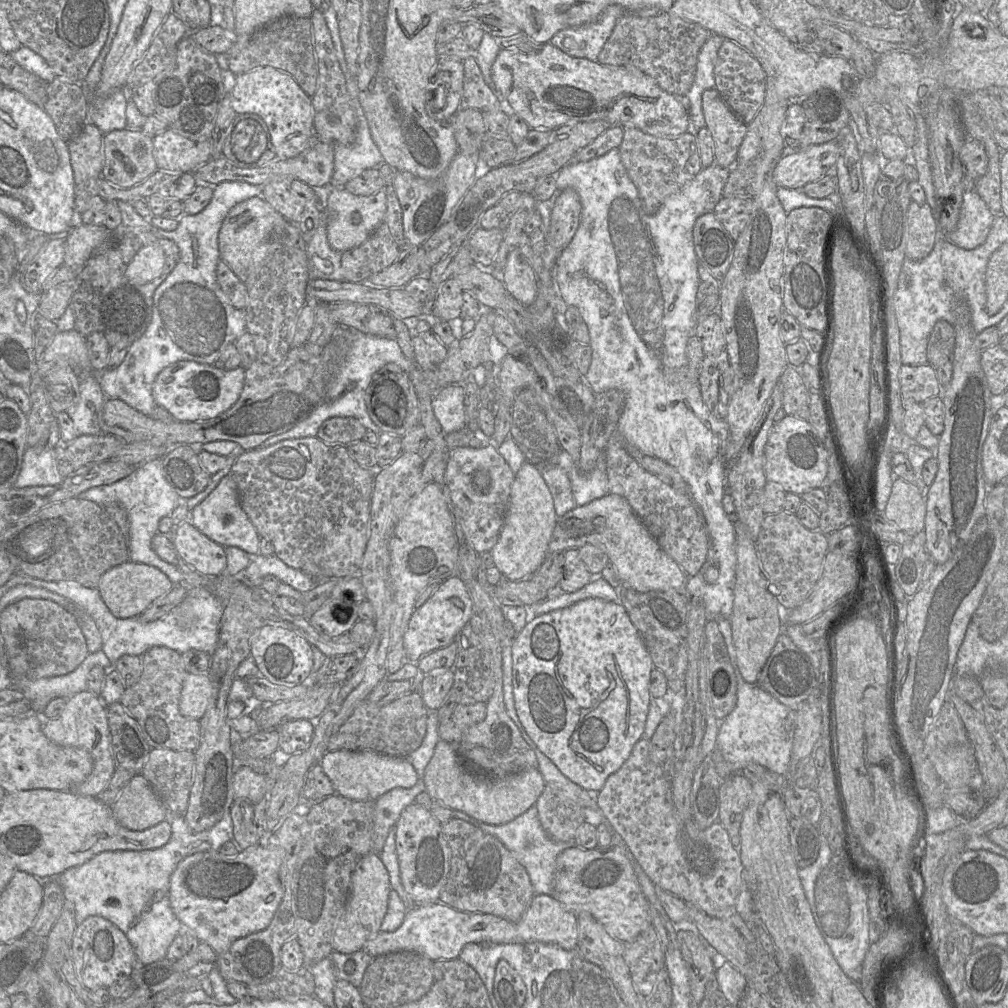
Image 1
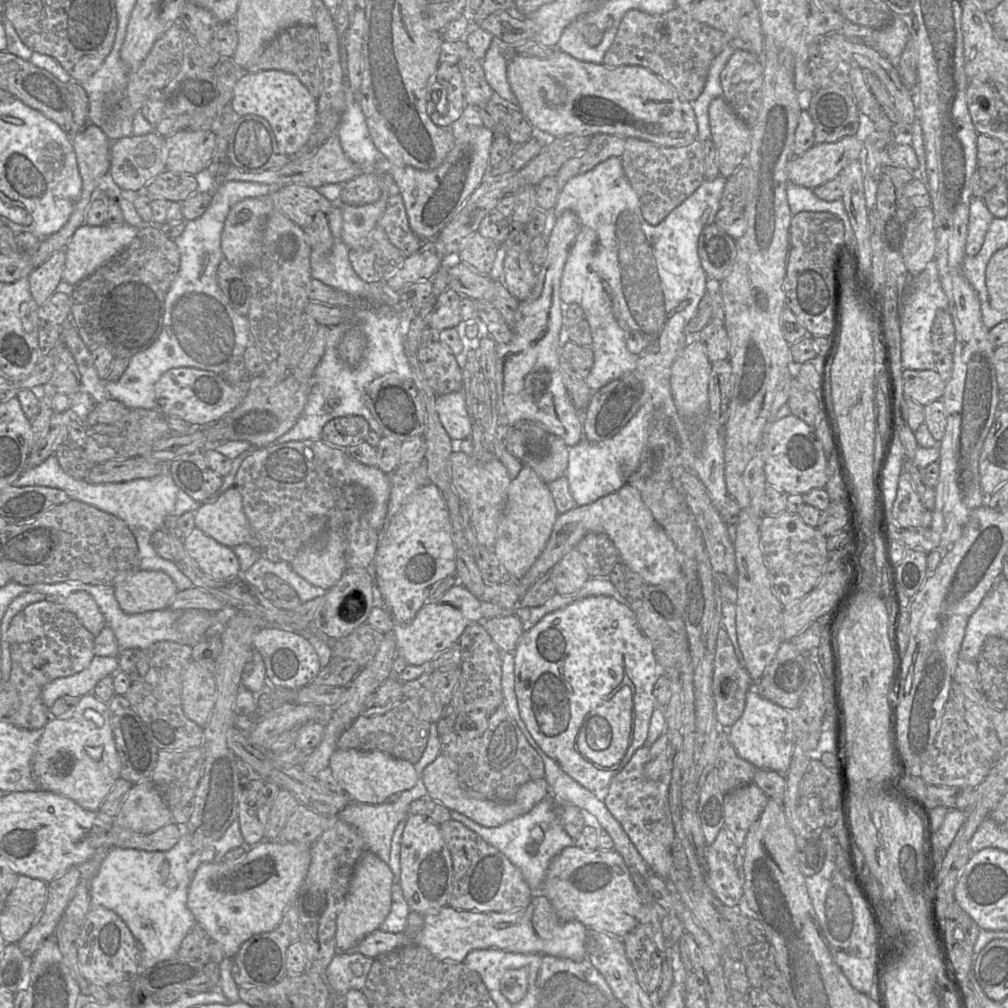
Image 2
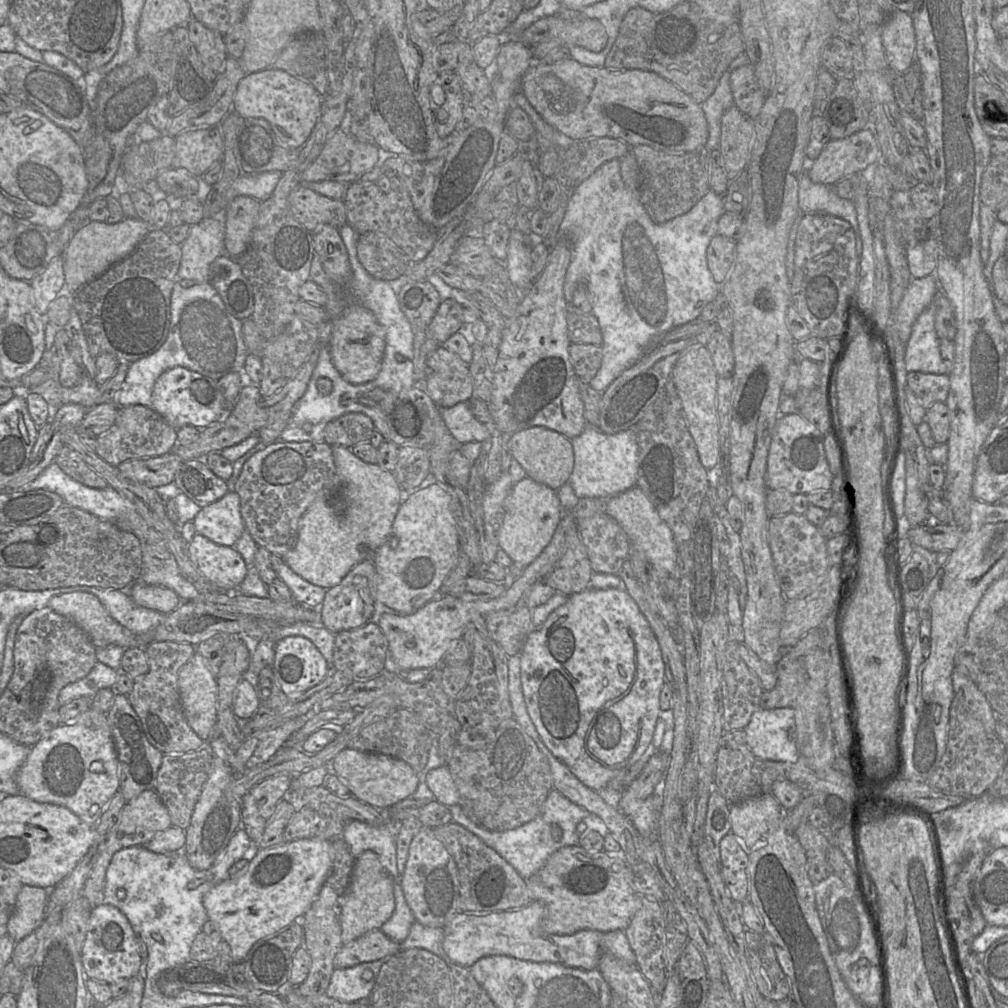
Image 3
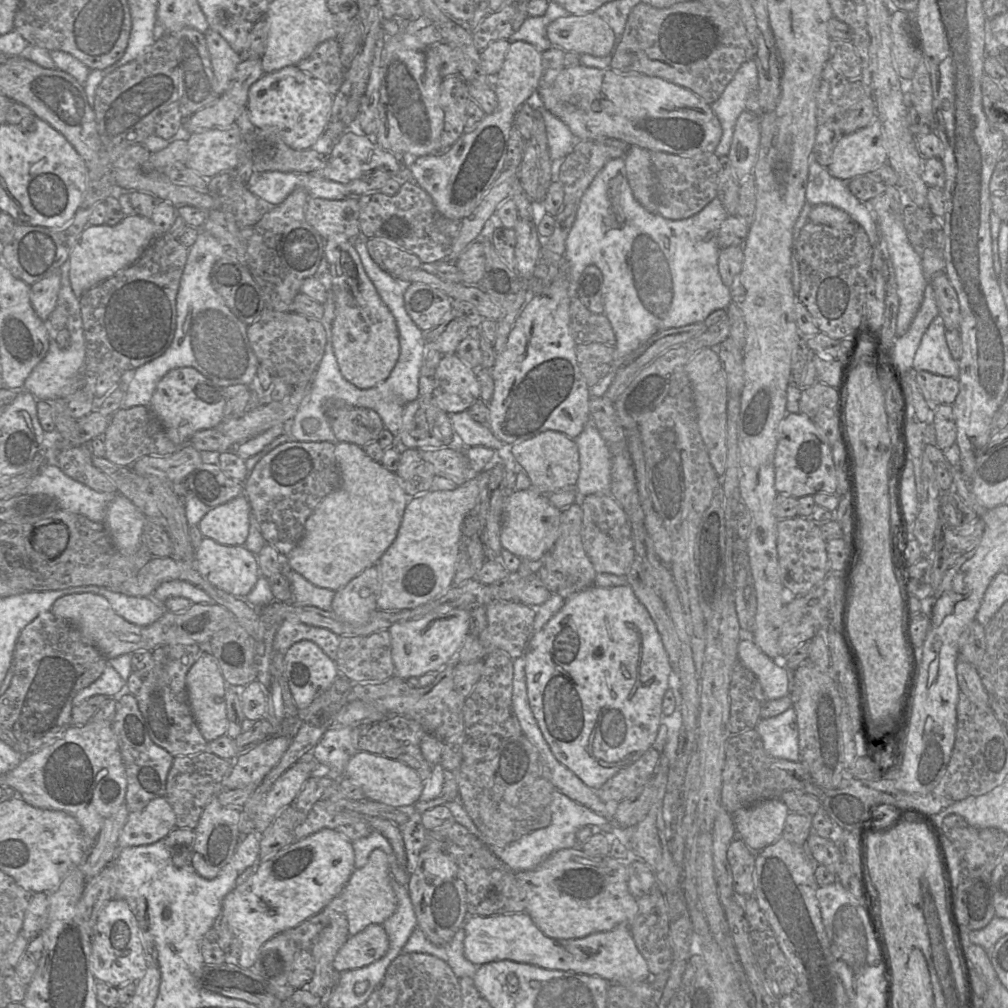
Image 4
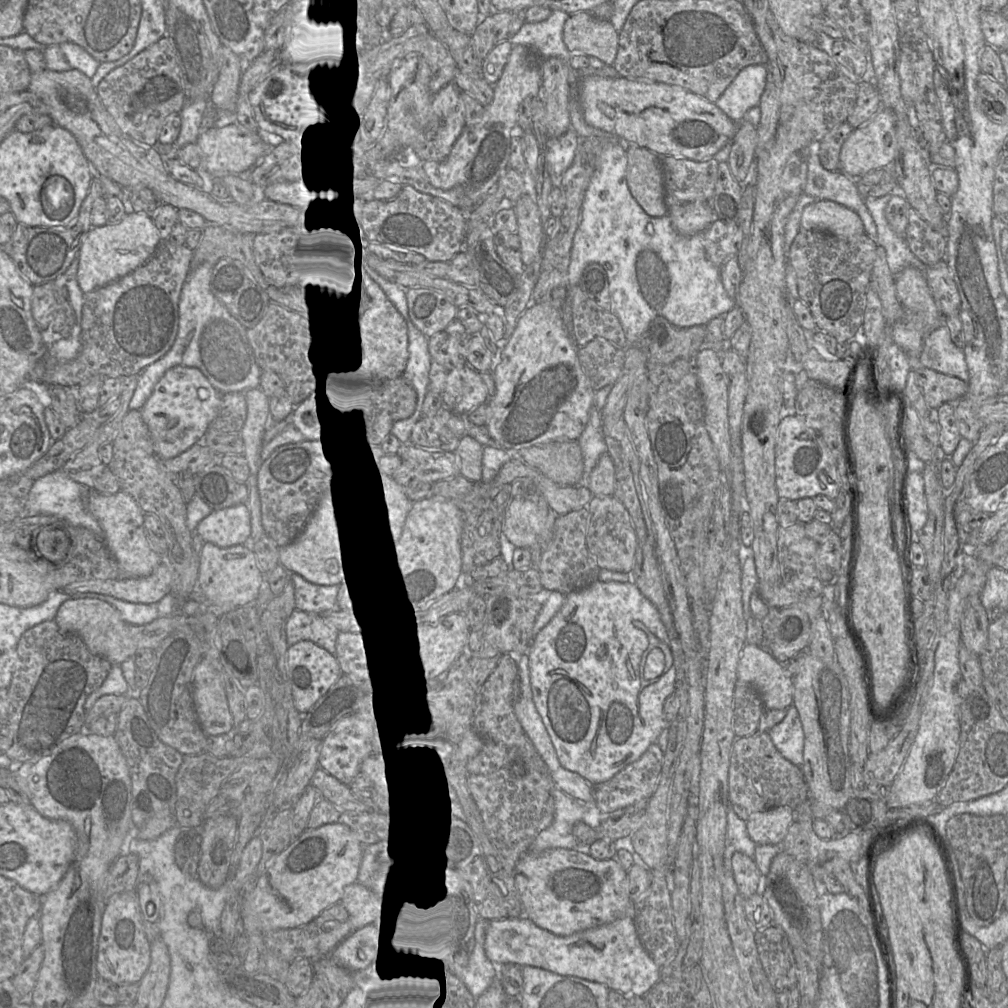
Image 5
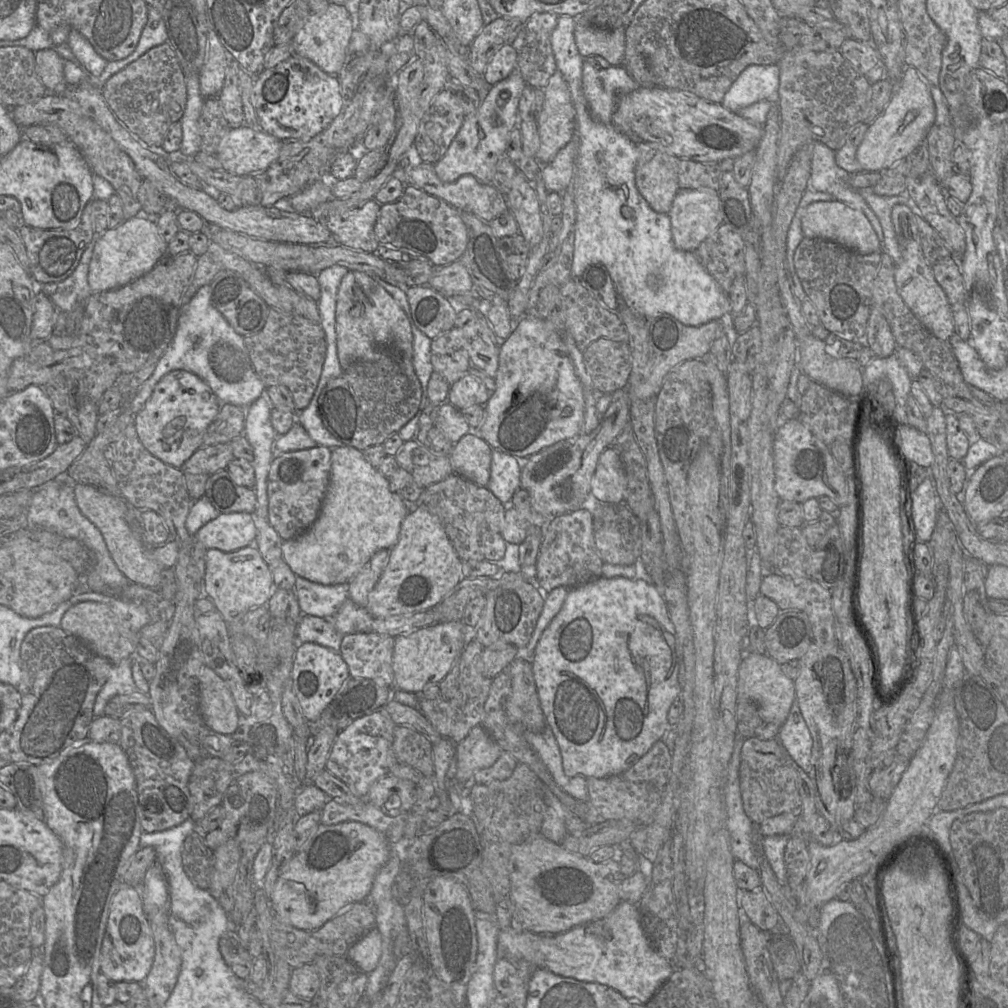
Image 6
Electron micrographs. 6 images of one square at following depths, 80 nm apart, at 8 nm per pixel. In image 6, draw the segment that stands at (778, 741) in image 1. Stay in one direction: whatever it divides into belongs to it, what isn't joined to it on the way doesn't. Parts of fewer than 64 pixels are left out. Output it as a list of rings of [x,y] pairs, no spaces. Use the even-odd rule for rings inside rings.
[[[796,698],[792,703],[786,721],[780,727],[777,740],[796,764],[808,773],[810,770],[813,739]]]

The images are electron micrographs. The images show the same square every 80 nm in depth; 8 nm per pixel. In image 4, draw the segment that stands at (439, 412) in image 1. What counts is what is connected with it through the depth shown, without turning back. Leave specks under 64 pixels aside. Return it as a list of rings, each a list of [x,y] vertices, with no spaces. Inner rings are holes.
[[[467,411],[450,414],[450,420],[463,446],[483,446],[498,451],[504,445],[493,435],[488,425],[477,423]]]

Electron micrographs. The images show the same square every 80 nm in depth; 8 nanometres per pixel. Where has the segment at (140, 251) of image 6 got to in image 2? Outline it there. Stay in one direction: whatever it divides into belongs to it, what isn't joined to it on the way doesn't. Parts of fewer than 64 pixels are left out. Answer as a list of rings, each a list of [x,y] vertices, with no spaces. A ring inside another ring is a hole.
[[[125,222],[114,225],[103,224],[101,226],[82,224],[74,232],[65,247],[63,281],[74,287],[95,272],[102,264],[128,247],[137,235],[137,232],[138,228]]]

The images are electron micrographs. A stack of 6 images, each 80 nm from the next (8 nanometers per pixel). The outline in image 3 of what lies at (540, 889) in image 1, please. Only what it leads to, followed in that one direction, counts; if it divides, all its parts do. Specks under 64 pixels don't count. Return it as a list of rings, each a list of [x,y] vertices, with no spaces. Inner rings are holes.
[[[556,789],[550,791],[540,814],[535,819],[511,830],[493,831],[479,826],[467,816],[459,804],[448,806],[448,808],[453,822],[460,824],[495,850],[524,880],[537,873],[558,849],[578,845],[579,837],[576,834],[576,827],[591,814],[585,808],[567,799]]]

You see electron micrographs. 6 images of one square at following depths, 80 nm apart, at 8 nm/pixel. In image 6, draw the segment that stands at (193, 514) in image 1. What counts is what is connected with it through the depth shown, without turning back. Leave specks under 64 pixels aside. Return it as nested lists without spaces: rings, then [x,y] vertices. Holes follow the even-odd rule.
[[[249,513],[220,514],[202,526],[194,540],[208,549],[233,552],[252,546],[257,536],[253,515]]]

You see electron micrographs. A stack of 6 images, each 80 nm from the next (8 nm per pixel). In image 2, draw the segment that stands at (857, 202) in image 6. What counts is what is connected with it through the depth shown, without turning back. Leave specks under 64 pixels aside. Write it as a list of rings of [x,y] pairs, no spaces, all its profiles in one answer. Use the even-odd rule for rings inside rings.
[[[788,183],[787,200],[792,215],[799,212],[829,212],[836,215],[844,224],[849,222],[843,202],[841,200],[825,201],[818,198],[813,189]]]

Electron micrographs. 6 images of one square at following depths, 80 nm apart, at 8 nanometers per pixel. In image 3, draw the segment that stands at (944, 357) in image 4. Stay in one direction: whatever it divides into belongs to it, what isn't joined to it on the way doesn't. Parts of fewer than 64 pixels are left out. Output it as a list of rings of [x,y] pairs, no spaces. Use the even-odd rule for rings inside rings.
[[[931,304],[913,324],[905,345],[904,364],[907,372],[947,374],[940,355],[940,339],[935,330],[934,306]]]

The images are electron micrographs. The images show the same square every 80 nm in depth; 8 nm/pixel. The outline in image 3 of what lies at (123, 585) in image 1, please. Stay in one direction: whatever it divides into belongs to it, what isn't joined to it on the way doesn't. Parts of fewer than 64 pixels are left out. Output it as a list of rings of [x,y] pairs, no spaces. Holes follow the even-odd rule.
[[[140,581],[132,584],[128,592],[138,606],[155,610],[164,615],[177,609],[182,603],[173,590],[163,586],[146,585]]]

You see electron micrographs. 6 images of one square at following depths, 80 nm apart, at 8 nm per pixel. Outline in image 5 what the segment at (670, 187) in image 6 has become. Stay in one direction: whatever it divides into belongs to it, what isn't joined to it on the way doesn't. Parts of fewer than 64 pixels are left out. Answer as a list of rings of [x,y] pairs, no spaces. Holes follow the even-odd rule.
[[[626,144],[627,182],[632,196],[651,217],[668,214],[661,157],[637,144]]]

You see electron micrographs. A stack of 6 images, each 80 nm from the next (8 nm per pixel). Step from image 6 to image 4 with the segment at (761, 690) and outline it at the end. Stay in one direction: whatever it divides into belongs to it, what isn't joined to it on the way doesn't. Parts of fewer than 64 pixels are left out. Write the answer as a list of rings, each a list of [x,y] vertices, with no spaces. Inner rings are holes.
[[[752,638],[740,640],[738,659],[756,677],[768,700],[790,694],[793,671],[789,671],[782,664],[768,657]]]

